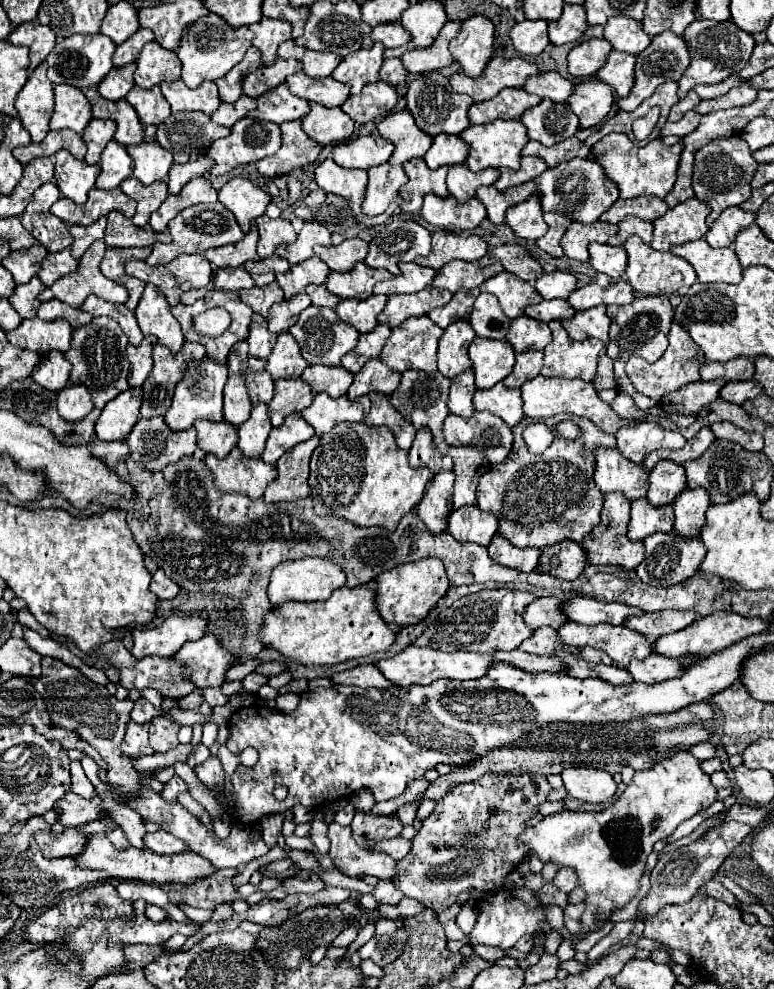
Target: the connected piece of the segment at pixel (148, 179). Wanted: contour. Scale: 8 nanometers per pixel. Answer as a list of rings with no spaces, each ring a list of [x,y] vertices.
[[[140,142],[126,148],[134,160],[134,178],[142,184],[152,184],[156,180],[166,180],[172,166],[172,154],[158,146],[158,142]]]

